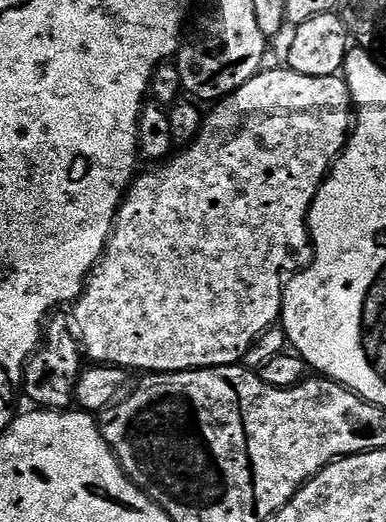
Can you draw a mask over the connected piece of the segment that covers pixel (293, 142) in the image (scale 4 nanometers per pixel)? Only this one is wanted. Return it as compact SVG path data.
M287 66L281 68L269 67L267 70L257 72L254 78L250 78L248 82L240 88L234 90L224 99L220 100L215 105L216 108L212 113L203 117L203 124L200 127L200 132L196 139L187 145L183 150L177 151L157 172L148 172L145 176L137 175L133 179L129 189L124 194L123 200L120 202L120 210L116 214L116 219L112 226L111 237L105 247L104 255L100 258L100 263L92 269L84 286L84 291L80 293L80 299L75 301L74 309L76 308L76 320L74 316L74 328L78 333L78 339L82 345L83 351L86 353L89 361L96 364L110 364L117 368L131 370L131 368L141 368L141 373L155 374L158 372L193 372L195 368L221 368L227 364L240 364L243 361L243 356L248 351L253 351L254 345L259 341L260 337L265 332L273 327L272 324L281 319L280 308L284 304L284 286L286 277L289 274L301 272L304 268L312 265L312 237L308 235L308 212L312 209L312 203L316 197L316 191L320 189L320 185L324 182L324 177L328 175L329 168L332 167L337 156L344 150L344 145L348 142L350 129L354 124L354 105L352 102L352 95L348 89L348 82L343 75L337 74L335 76L307 76L306 74L298 74L294 69Z

